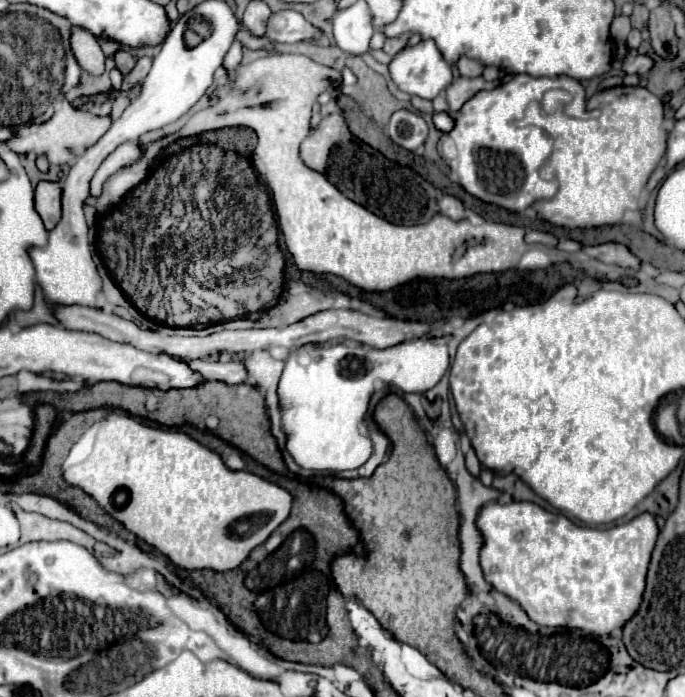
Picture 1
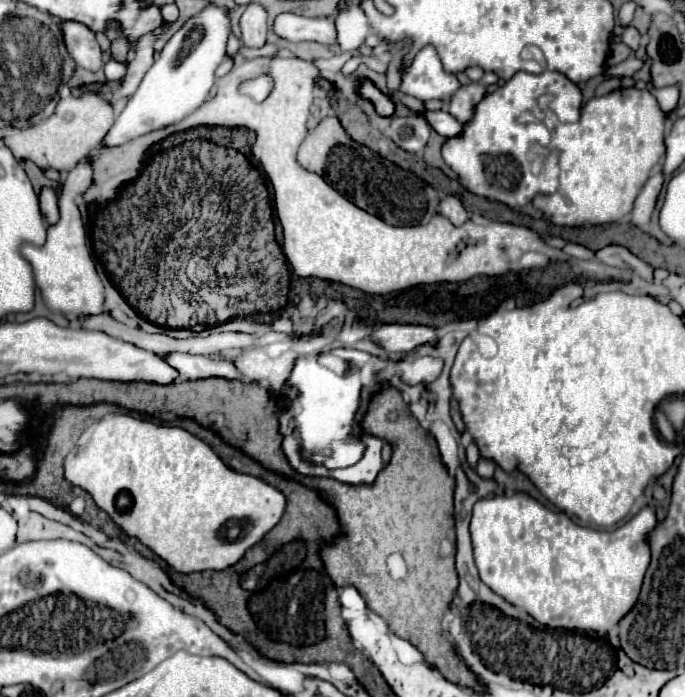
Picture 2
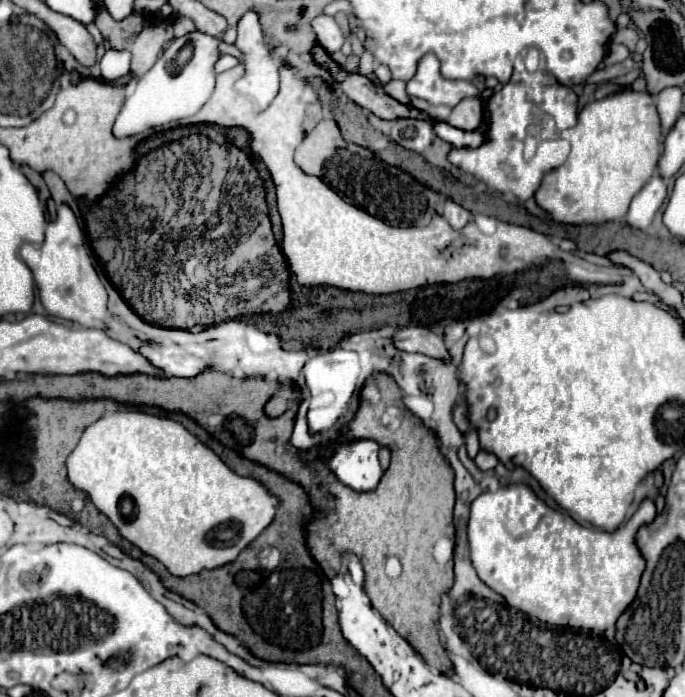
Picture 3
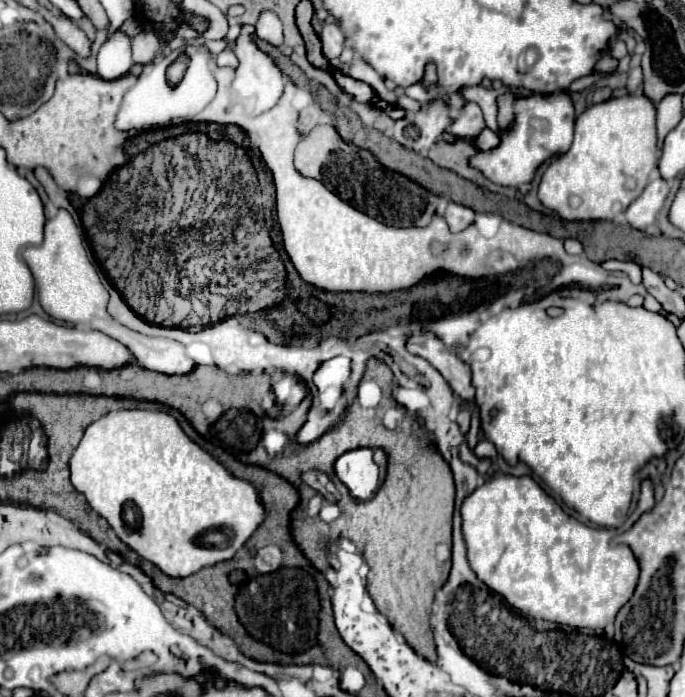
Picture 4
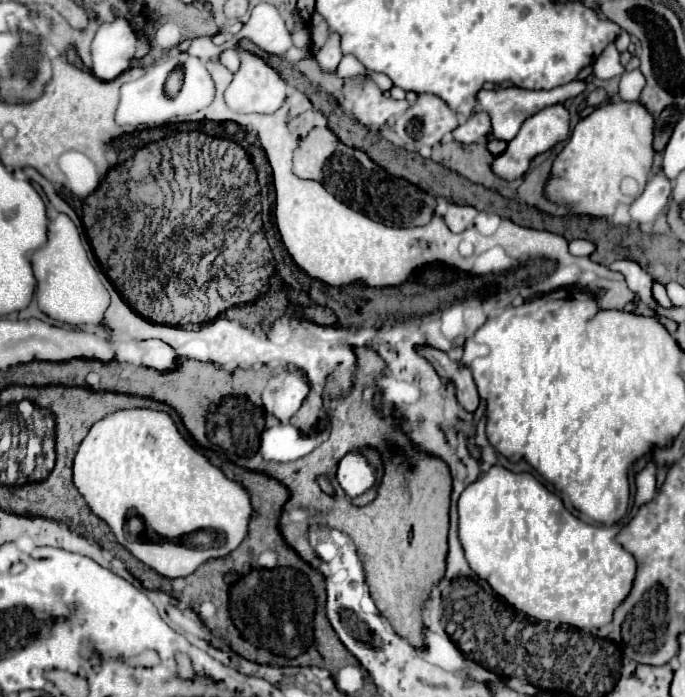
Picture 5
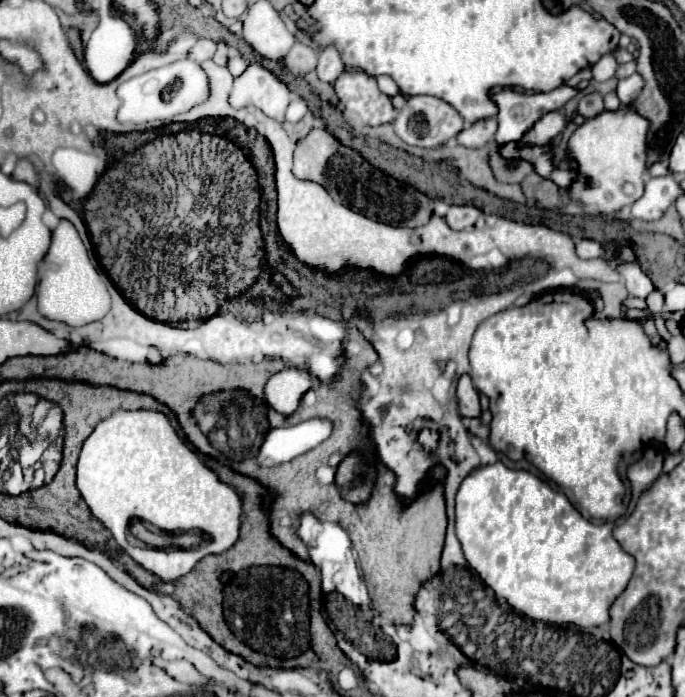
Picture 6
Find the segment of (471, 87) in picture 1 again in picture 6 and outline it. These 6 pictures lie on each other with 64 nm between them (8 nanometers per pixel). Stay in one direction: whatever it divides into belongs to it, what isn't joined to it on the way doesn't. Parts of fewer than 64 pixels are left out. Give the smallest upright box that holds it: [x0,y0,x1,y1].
[456,118,496,148]

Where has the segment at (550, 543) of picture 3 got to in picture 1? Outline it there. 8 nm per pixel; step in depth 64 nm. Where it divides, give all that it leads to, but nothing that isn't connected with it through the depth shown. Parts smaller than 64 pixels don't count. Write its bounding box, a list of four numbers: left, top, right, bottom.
[476,502,658,636]

